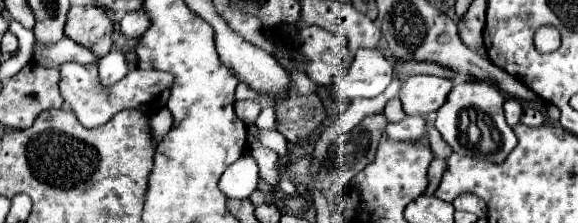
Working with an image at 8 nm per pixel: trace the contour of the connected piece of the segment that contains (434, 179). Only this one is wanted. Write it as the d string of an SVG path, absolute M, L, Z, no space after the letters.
M434 159L428 167L428 187L426 187L426 195L432 195L440 183L440 177L442 177L442 171L444 171L444 165L446 161L444 159Z

